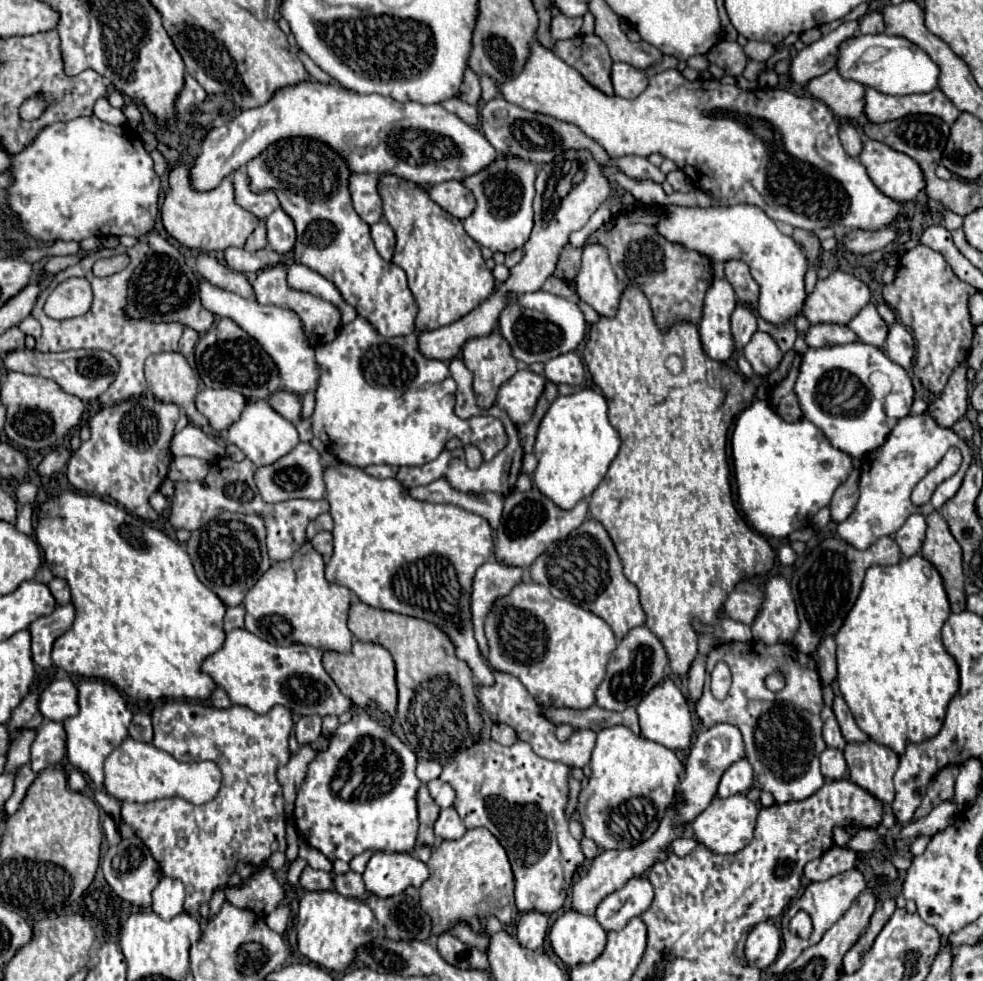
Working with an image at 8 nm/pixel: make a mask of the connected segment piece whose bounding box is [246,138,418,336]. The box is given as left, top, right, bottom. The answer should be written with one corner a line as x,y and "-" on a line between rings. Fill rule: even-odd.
288,138
250,160
246,172
252,192
272,190
280,198
284,212
294,220
298,232
294,262
334,282
344,300
370,320
382,336
408,336
414,332
418,306
406,284
406,274
378,256
368,224
354,212
348,192
350,170
342,156
322,142

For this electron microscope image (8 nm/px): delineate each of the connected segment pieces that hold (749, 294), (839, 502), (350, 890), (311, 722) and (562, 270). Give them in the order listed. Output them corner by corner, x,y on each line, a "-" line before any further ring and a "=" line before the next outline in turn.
728,260
728,262
726,262
726,268
724,268
724,274
726,274
726,280
728,280
728,282
732,284
732,288
734,288
736,298
738,298
742,304
746,304
746,306
756,308
760,288
758,288
756,280
752,278
748,264
742,262
742,260
=
856,468
848,476
848,480
838,486
838,492
834,492
834,500
830,502
834,522
842,522
852,514
858,502
858,480
860,480
860,470
=
346,872
342,876
336,876
334,886
336,886
336,892
346,896
346,898
354,898
354,900
360,900
360,902
368,902
368,898
370,898
370,894
364,886
362,874
=
304,716
296,722
296,740
300,746
306,746
306,744
312,744
314,740
320,738
322,734
322,726
320,726
320,718
318,716
=
570,242
560,250
560,256
558,256
558,264
556,264
556,270
554,270
554,276
564,280
572,290
576,290
576,276
578,276
578,270
580,270
580,264
582,264
582,250
584,246
580,248
574,248

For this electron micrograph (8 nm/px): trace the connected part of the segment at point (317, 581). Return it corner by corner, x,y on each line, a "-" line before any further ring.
310,542
302,544
292,558
292,568
286,562
274,562
268,572
252,586
244,598
246,630
270,640
278,646
314,644
322,650
348,654
352,650
352,632
348,630
348,610
352,592
344,586
330,584
324,576
324,558

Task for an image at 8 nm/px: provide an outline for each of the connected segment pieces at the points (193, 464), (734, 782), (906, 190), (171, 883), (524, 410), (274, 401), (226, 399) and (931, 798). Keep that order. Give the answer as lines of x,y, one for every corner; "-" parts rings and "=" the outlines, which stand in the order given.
174,458
168,470
168,478
172,482
190,482
190,480
204,480
210,472
210,462
200,458
=
744,756
724,772
716,796
722,798
722,796
732,796
732,794
744,794
750,790
752,780
754,780
754,770
748,758
=
864,138
858,160
866,166
870,180
890,198
898,202
916,200
918,192
924,190
926,180
916,160
908,154
896,152
884,142
=
162,878
152,892
152,910
164,920
172,920
182,912
182,904
184,884
174,878
=
518,370
506,384
500,386
496,406
506,410
516,426
530,420
536,400
544,390
544,378
532,370
=
278,390
278,392
274,392
274,396
268,398
268,402
278,414
282,414
292,424
298,424
302,420
302,414
300,414
302,398
298,394
294,394
290,390
=
204,388
196,396
196,408
208,418
214,430
230,428
242,414
244,406
246,398
230,388
218,388
218,390
=
946,766
944,770
940,770
930,780
926,796
922,798
922,804
914,812
914,820
926,816
932,810
932,806
938,806
940,802
954,800
954,782
956,782
956,776
958,776
958,766

